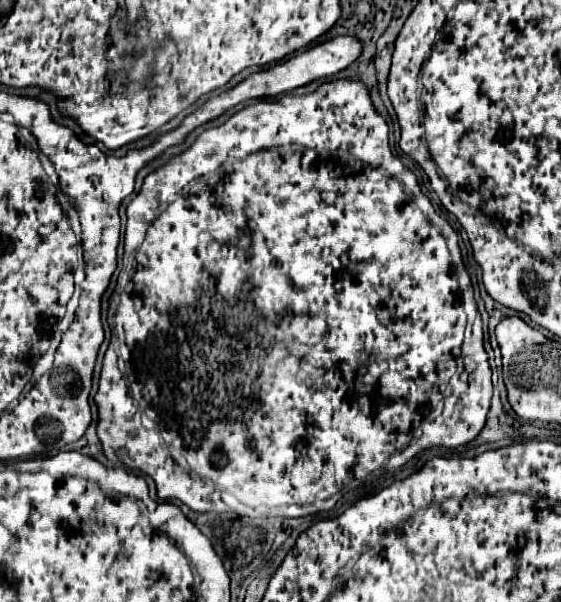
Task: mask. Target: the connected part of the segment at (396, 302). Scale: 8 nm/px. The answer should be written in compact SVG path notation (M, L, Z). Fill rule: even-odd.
M332 81L332 83L320 85L318 91L310 93L310 95L302 95L302 97L284 95L284 97L280 97L276 101L270 101L270 103L248 105L238 115L230 117L224 125L204 131L188 151L184 151L182 155L174 157L166 167L162 167L156 173L148 175L144 179L144 183L156 183L156 185L142 185L140 193L128 205L130 227L126 226L124 256L135 255L141 244L142 249L138 249L138 253L136 253L134 277L132 277L132 281L128 283L128 287L120 295L122 301L120 301L118 315L116 315L118 340L117 336L116 341L112 339L105 353L102 375L100 375L100 387L98 387L98 393L96 393L94 401L98 405L98 437L102 441L104 455L110 461L114 461L114 463L124 463L132 471L140 471L144 475L150 475L154 483L156 483L159 499L178 499L178 501L182 501L184 505L188 505L196 513L234 511L238 515L248 515L248 517L276 517L276 515L282 515L282 517L306 517L306 515L314 515L314 513L320 513L320 511L330 511L346 491L350 491L350 489L358 487L360 483L368 481L374 473L384 473L384 471L390 471L390 469L396 469L396 467L408 463L416 453L420 453L424 449L430 449L430 447L458 447L458 445L466 445L466 443L470 443L472 439L478 437L478 433L484 427L486 413L488 413L491 405L493 395L492 369L488 365L488 355L484 351L482 321L480 321L480 313L478 313L476 301L472 297L470 277L468 277L468 273L464 269L464 263L460 259L460 249L458 249L458 243L456 243L456 233L454 233L454 229L446 221L442 221L440 217L434 217L432 213L426 213L428 207L422 209L422 203L420 203L422 191L420 191L420 187L416 183L416 177L414 177L412 171L408 171L400 163L400 159L392 157L390 145L388 145L388 125L376 113L376 109L372 107L368 89L362 83ZM117 341L120 341L122 353L128 353L128 357L130 357L130 369L134 369L134 381L128 381L130 389L128 389L128 385L126 385L126 381L124 381L124 377L122 377L122 373L120 373L118 368ZM154 341L158 341L158 349L160 349L160 373L154 373L154 377L142 377L142 353L146 353L146 349L150 349L150 345L154 345Z

